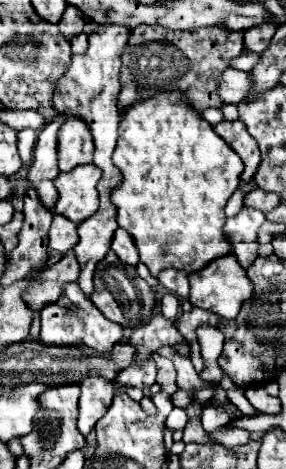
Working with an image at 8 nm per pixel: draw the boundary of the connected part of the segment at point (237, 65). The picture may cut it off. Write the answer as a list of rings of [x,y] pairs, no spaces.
[[[242,52],[238,58],[232,60],[230,68],[234,68],[234,70],[242,70],[242,72],[248,72],[250,66],[252,66],[254,62],[258,62],[258,60],[260,60],[260,54],[254,54],[254,52]]]

